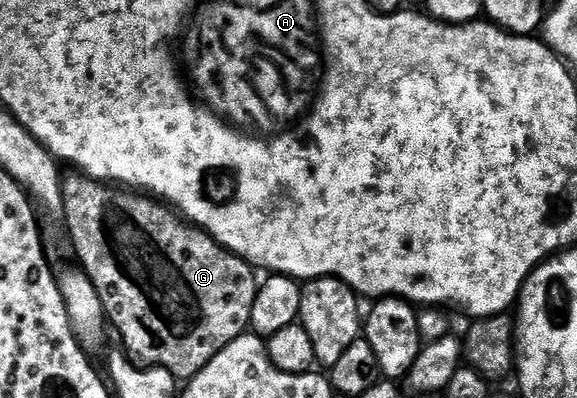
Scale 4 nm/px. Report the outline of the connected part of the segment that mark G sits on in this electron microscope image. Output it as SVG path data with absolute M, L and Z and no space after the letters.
M87 175L75 176L65 176L62 181L64 221L68 224L69 235L72 236L72 245L76 248L77 255L80 256L81 262L79 261L79 264L94 283L94 287L104 304L104 311L111 328L115 332L116 329L120 332L120 337L124 340L123 348L133 358L139 359L138 357L141 357L144 361L140 361L147 363L149 366L160 366L168 369L177 379L197 377L223 349L230 343L234 343L234 339L238 339L249 332L258 290L258 280L256 281L255 277L257 274L254 272L253 266L249 265L247 261L243 261L241 257L235 257L234 254L223 249L214 237L204 232L203 229L189 223L175 208L169 207L155 196L145 195L140 191L125 191L115 184L97 181Z

